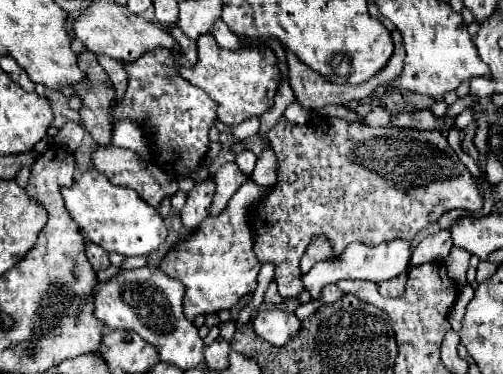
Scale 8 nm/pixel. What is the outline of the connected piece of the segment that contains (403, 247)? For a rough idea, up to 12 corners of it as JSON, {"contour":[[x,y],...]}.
{"contour":[[410,241],[350,243],[302,277],[312,301],[340,279],[392,279],[408,269]]}

